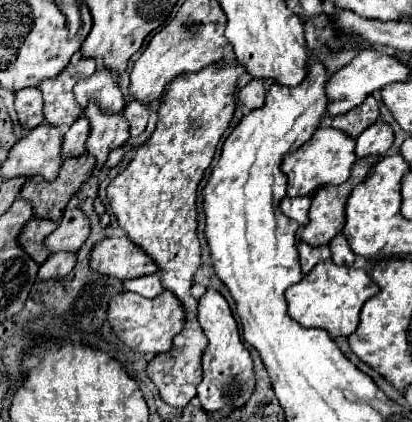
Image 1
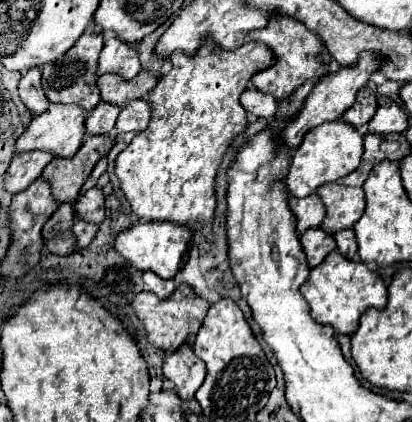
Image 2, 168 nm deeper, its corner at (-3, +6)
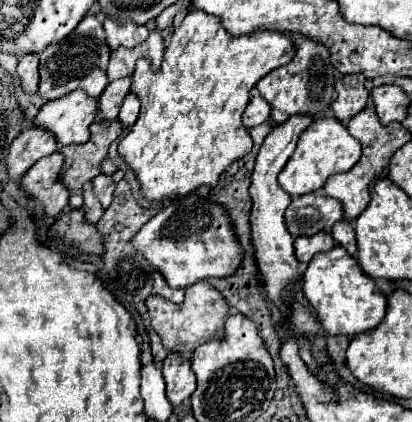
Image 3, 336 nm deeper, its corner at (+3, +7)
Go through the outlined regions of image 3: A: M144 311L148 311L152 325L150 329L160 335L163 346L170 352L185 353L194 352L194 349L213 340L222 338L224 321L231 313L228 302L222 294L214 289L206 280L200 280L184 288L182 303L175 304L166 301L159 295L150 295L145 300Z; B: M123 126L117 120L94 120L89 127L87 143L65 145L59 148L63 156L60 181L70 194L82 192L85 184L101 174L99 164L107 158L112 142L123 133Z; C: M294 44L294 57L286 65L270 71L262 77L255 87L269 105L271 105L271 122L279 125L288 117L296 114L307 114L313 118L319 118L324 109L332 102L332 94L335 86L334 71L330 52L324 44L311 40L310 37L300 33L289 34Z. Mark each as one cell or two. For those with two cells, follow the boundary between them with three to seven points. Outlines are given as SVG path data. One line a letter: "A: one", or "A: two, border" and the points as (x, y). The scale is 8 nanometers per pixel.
A: one
B: one
C: one

